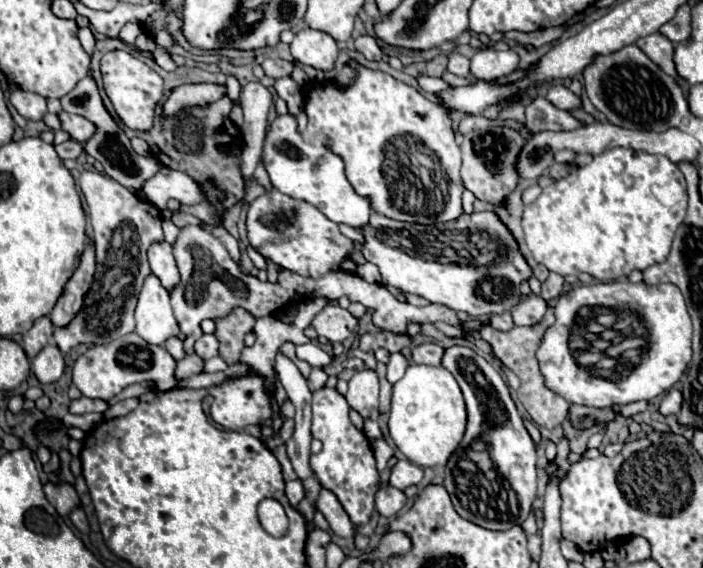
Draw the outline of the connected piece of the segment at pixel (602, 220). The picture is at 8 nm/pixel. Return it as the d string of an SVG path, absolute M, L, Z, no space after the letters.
M611 148L611 152L593 156L591 164L583 168L573 168L565 178L555 180L551 186L543 188L541 196L533 204L525 206L523 230L527 246L539 264L561 276L587 272L601 282L623 280L633 270L645 270L651 264L663 262L667 258L667 252L671 250L675 230L685 220L687 198L681 190L681 196L669 198L667 206L663 204L665 198L657 198L653 192L653 188L661 184L667 186L671 182L679 182L679 186L685 188L685 184L681 184L685 182L681 170L665 156L631 152L631 148Z

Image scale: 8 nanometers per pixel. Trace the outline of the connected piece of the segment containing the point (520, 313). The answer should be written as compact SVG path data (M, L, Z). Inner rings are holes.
M531 292L521 304L511 308L511 316L515 324L527 326L527 324L537 324L543 318L545 310L547 310L547 302L541 296Z

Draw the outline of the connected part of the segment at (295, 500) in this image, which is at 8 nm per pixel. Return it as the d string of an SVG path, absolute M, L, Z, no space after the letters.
M299 480L286 482L285 494L290 502L290 504L295 507L304 498L303 485Z

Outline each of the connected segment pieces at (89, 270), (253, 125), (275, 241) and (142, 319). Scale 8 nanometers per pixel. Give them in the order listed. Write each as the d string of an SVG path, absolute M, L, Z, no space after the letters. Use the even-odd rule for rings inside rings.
M87 242L81 258L79 258L79 266L75 268L73 276L67 280L63 294L59 296L55 308L51 310L49 318L53 320L55 326L63 326L69 324L75 316L75 312L79 312L81 304L83 304L83 296L87 294L91 280L95 274L95 246L93 242Z
M249 82L241 88L241 106L245 114L245 124L241 126L243 146L241 146L241 176L245 184L251 184L257 162L261 160L263 136L267 128L267 114L271 110L273 96L261 82Z
M265 192L259 196L247 212L249 244L269 256L277 266L295 270L299 276L319 278L335 268L345 256L351 254L353 242L339 232L339 226L323 216L315 206L303 200L291 200L281 192Z
M147 276L143 290L139 294L139 304L135 310L135 332L147 344L163 344L171 336L185 340L185 334L179 330L179 324L173 316L169 292L155 280L155 276Z

